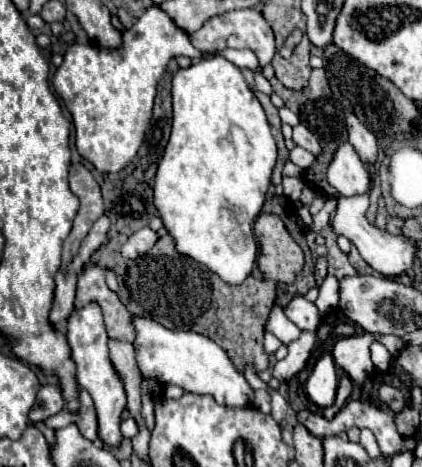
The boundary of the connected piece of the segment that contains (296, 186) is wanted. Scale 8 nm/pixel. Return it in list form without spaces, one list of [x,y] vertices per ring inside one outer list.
[[[284,178],[282,180],[282,186],[284,186],[284,194],[286,198],[290,200],[298,200],[300,194],[302,194],[302,180],[300,178]]]

